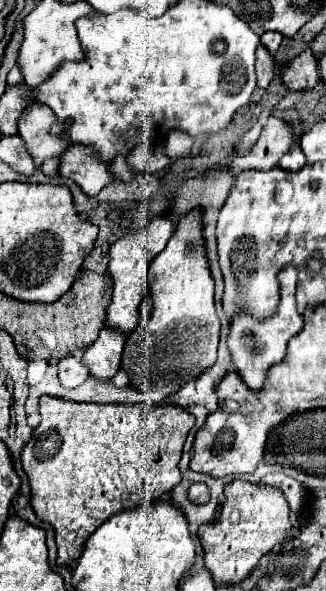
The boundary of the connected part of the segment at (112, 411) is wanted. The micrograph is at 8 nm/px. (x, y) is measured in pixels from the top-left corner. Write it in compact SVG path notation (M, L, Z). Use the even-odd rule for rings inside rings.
M41 396L41 424L21 452L35 514L57 532L57 564L73 566L87 538L113 514L151 504L181 482L179 460L195 418L167 404L95 404Z

